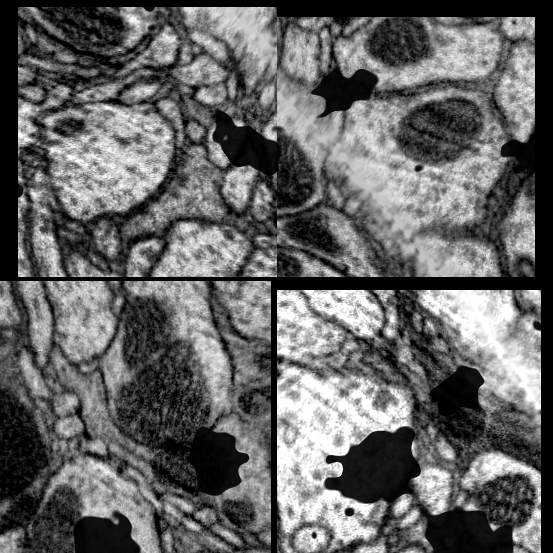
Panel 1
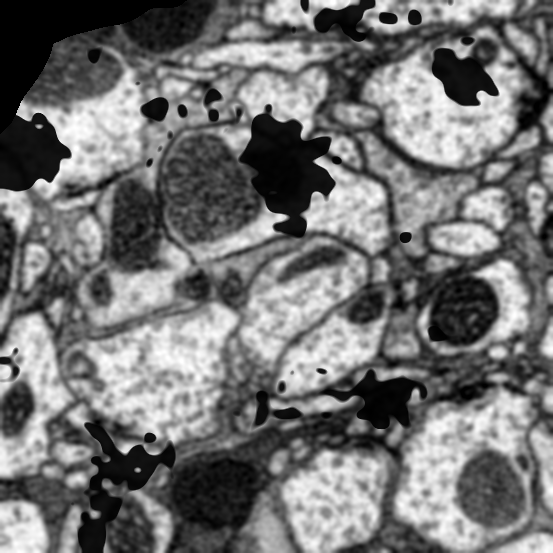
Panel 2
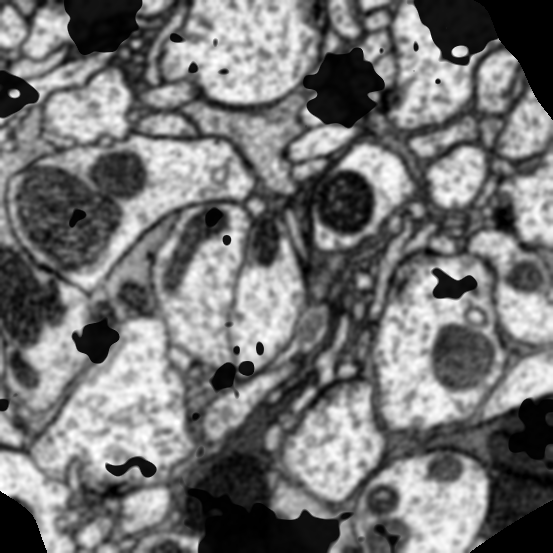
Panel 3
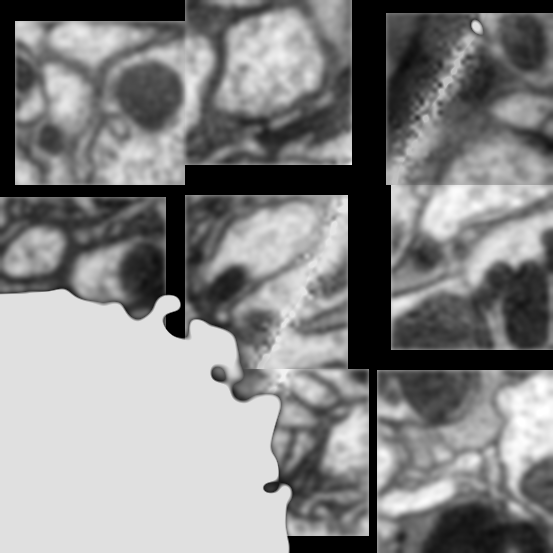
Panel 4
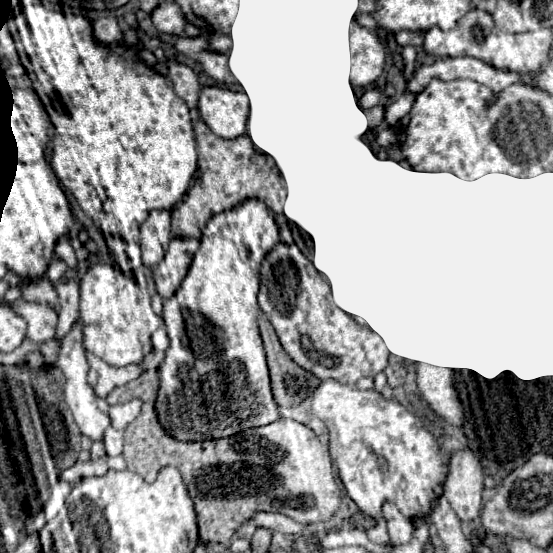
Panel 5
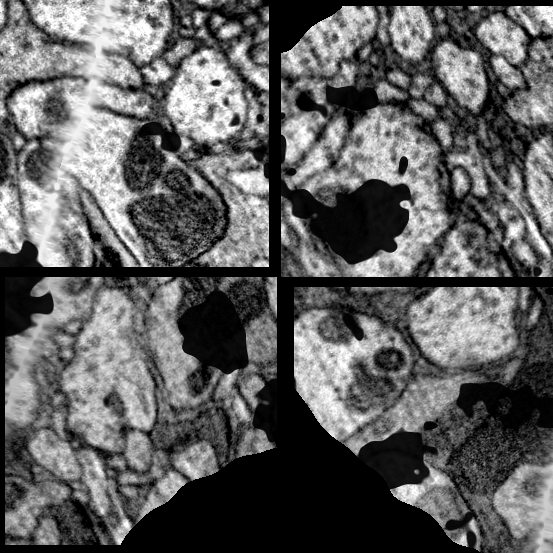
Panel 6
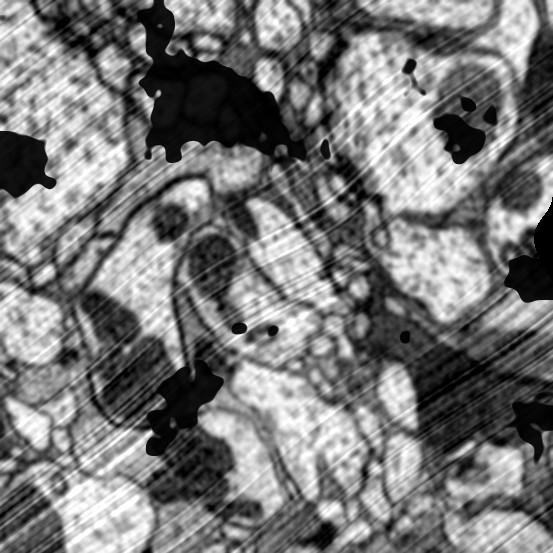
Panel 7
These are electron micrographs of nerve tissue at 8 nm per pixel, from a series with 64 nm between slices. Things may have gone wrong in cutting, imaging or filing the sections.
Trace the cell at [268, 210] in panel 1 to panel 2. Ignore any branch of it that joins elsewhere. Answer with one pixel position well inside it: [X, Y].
[436, 262]

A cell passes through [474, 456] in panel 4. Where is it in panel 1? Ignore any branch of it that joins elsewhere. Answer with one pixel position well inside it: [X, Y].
[67, 427]

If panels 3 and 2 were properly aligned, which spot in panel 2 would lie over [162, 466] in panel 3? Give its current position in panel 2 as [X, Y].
[171, 431]

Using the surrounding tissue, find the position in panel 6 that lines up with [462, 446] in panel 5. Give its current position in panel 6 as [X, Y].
[35, 431]

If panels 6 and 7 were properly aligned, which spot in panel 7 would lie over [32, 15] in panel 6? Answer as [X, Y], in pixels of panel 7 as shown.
[126, 147]

